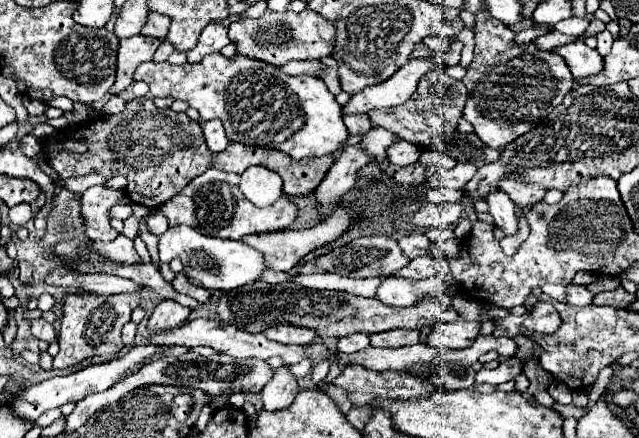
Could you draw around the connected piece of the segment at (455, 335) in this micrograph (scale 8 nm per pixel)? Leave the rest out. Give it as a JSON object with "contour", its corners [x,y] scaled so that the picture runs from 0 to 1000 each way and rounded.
{"contour":[[[717,726],[714,735],[685,735],[673,767],[667,772],[667,785],[685,795],[685,799],[723,799],[742,785],[748,767],[748,735],[732,735],[726,726]]]}

